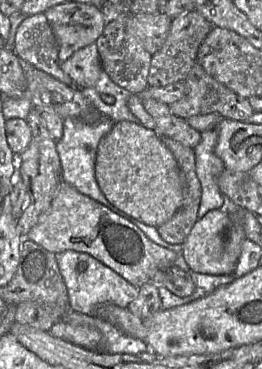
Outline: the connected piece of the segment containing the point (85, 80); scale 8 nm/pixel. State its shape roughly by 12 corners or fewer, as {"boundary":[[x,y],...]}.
{"boundary":[[96,44],[60,63],[77,88],[94,86],[102,71]]}

